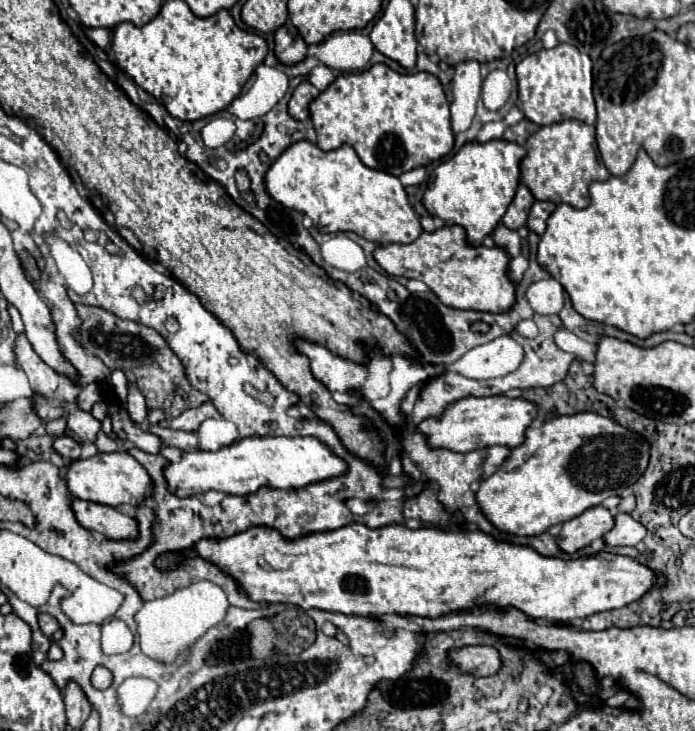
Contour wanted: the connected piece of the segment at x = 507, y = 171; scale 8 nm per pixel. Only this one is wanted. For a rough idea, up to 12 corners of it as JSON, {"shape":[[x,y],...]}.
{"shape":[[466,143],[422,203],[478,247],[520,183],[526,149]]}

